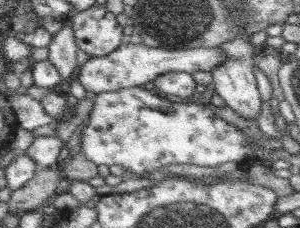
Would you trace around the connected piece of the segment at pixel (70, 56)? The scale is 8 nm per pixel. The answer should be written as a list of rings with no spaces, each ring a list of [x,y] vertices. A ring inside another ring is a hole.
[[[65,24],[52,36],[48,45],[48,60],[61,75],[62,83],[71,82],[73,74],[77,73],[79,64],[76,51],[79,50],[75,43],[75,35],[71,26]]]

